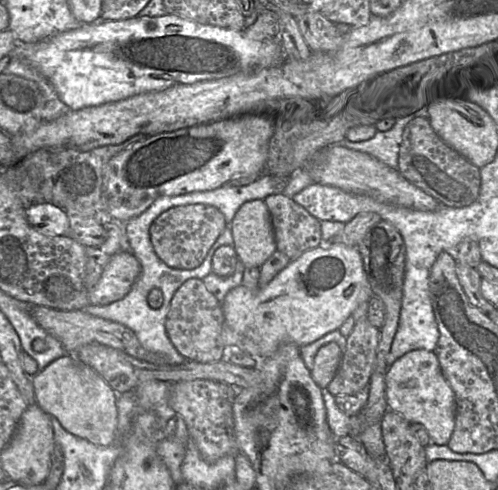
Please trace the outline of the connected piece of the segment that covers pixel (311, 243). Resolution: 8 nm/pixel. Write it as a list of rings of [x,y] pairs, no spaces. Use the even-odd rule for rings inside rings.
[[[280,193],[269,195],[264,201],[271,214],[278,251],[294,260],[310,249],[325,245],[321,221],[293,198]]]

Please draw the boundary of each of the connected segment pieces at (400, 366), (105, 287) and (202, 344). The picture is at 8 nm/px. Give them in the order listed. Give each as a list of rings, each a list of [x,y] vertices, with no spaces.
[[[417,349],[404,354],[388,367],[386,377],[386,400],[389,410],[400,414],[410,424],[421,423],[421,414],[418,407],[422,405],[420,401],[432,401],[431,404],[440,404],[442,408],[442,420],[455,420],[455,396],[453,390],[444,378],[438,358],[434,351]]]
[[[132,253],[114,254],[89,292],[90,305],[107,305],[128,294],[141,273],[141,264]]]
[[[202,279],[185,281],[175,292],[166,318],[167,334],[178,352],[195,362],[218,362],[226,359],[222,340],[224,314],[221,303],[206,288]]]

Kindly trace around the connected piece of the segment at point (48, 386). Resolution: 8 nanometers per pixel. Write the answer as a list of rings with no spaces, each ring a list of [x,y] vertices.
[[[66,354],[32,377],[36,403],[49,415],[55,416],[70,433],[97,445],[113,445],[120,441],[118,429],[118,394],[90,366],[79,361],[74,354]]]

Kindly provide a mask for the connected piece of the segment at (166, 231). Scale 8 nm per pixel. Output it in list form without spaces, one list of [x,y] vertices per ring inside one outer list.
[[[191,204],[163,212],[151,224],[149,234],[155,253],[166,265],[176,269],[194,269],[201,265],[228,225],[224,215],[216,207]]]

